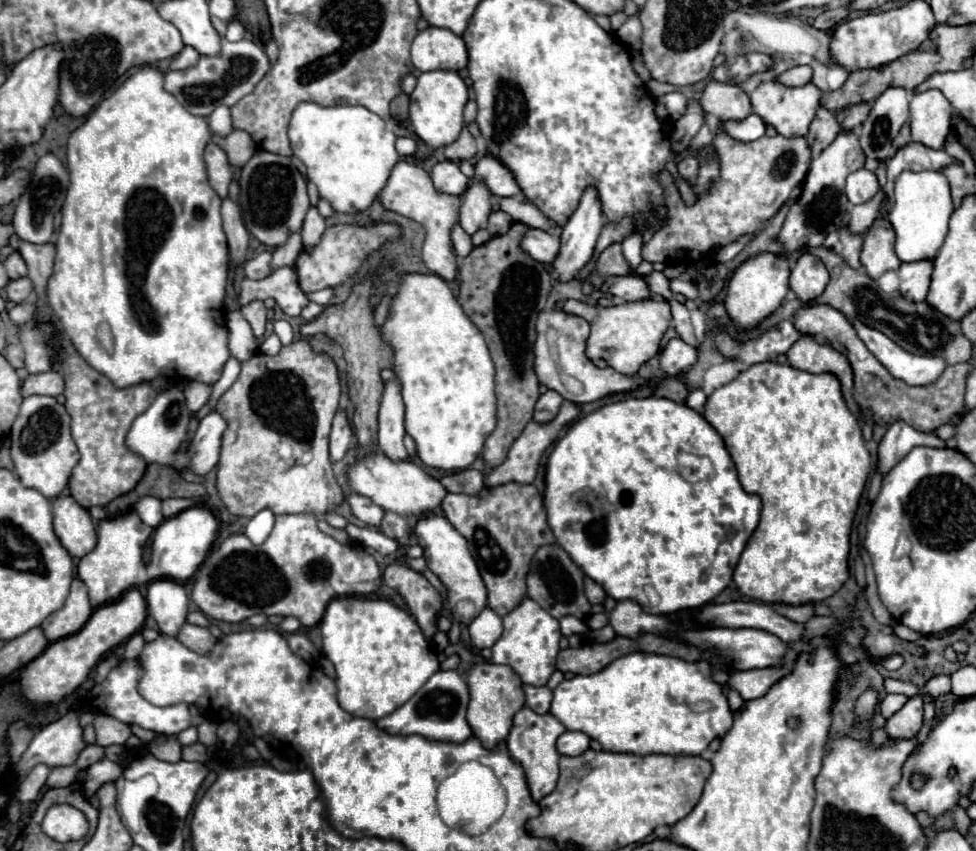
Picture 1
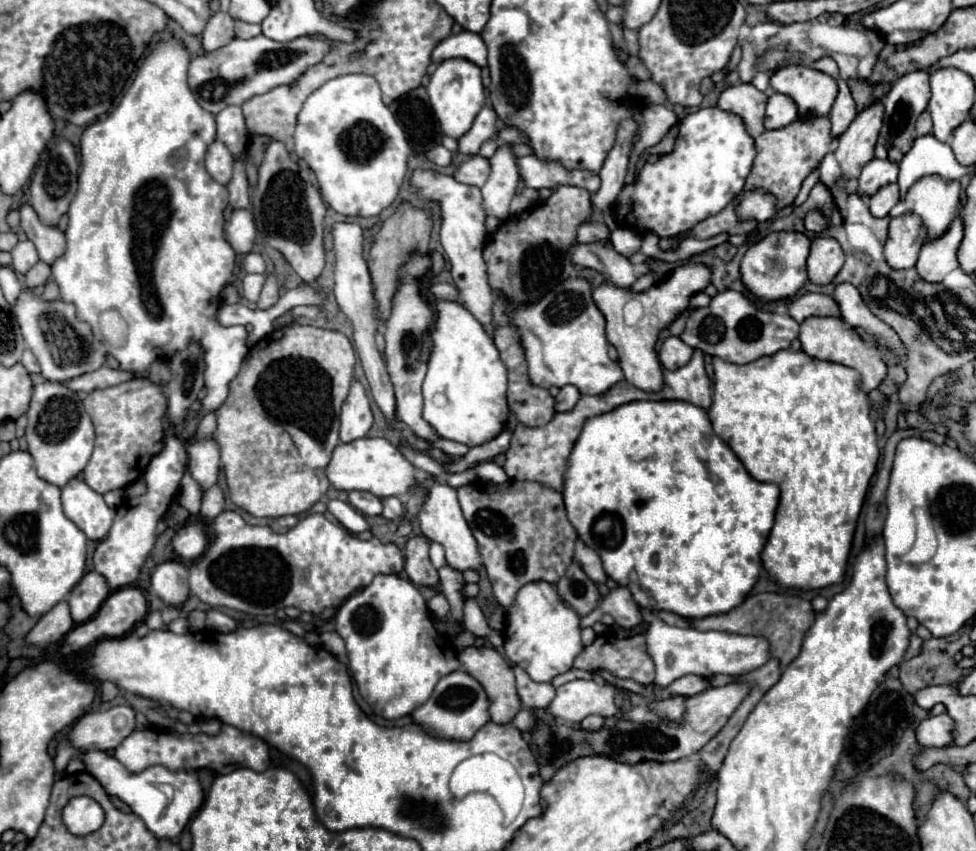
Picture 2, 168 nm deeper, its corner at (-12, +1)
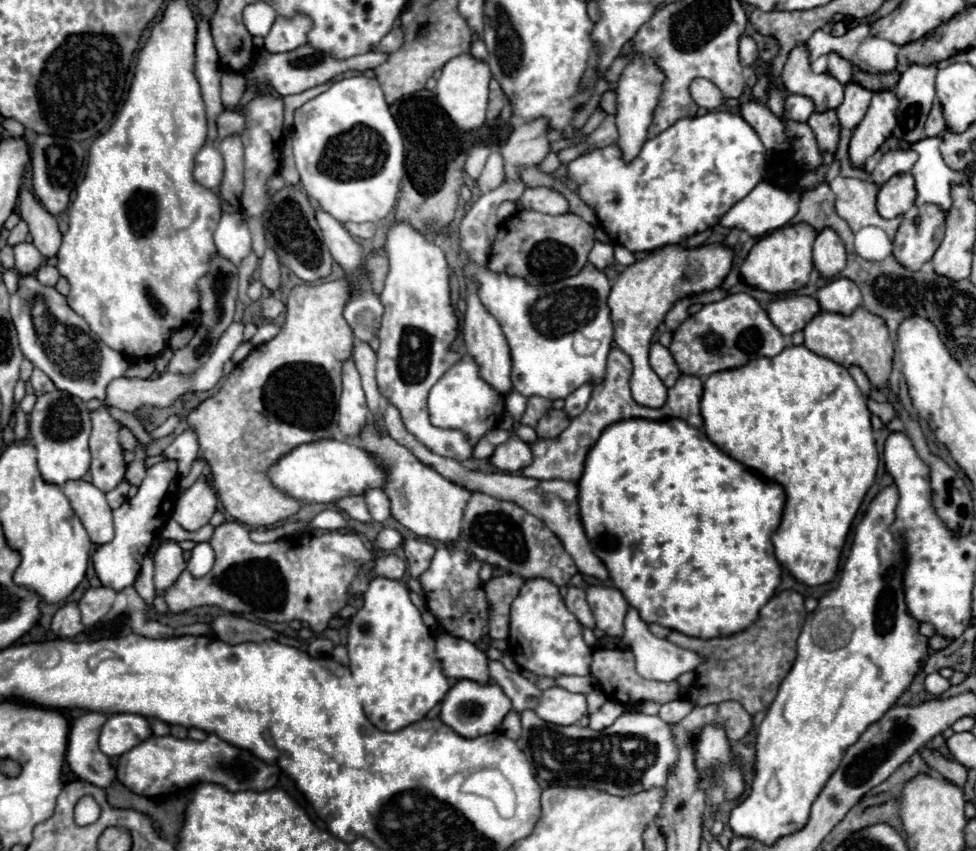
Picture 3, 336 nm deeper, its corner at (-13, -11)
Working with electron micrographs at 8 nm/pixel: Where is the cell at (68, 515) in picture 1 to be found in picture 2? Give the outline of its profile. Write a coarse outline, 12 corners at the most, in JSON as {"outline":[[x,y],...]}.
{"outline":[[73,478],[61,488],[63,510],[89,540],[113,524],[99,492]]}

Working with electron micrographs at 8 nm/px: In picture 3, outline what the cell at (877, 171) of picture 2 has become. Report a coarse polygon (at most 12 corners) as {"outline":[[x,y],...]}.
{"outline":[[912,150],[886,152],[872,182],[882,186],[916,164]]}

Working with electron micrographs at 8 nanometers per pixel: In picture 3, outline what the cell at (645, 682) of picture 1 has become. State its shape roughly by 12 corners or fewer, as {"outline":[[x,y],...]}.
{"outline":[[554,686],[542,692],[536,714],[570,726],[590,712],[584,694]]}

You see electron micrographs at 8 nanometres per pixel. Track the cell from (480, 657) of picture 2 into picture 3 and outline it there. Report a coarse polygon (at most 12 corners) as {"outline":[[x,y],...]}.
{"outline":[[438,634],[448,678],[490,684],[488,658],[472,642]]}

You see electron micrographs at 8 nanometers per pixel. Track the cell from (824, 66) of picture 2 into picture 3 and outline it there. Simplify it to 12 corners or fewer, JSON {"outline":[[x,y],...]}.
{"outline":[[828,54],[828,70],[840,84],[848,84],[852,64]]}

